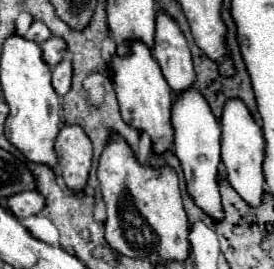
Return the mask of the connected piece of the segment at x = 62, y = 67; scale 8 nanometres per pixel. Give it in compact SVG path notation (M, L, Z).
M63 59L53 69L53 87L59 95L65 95L71 89L71 59Z

